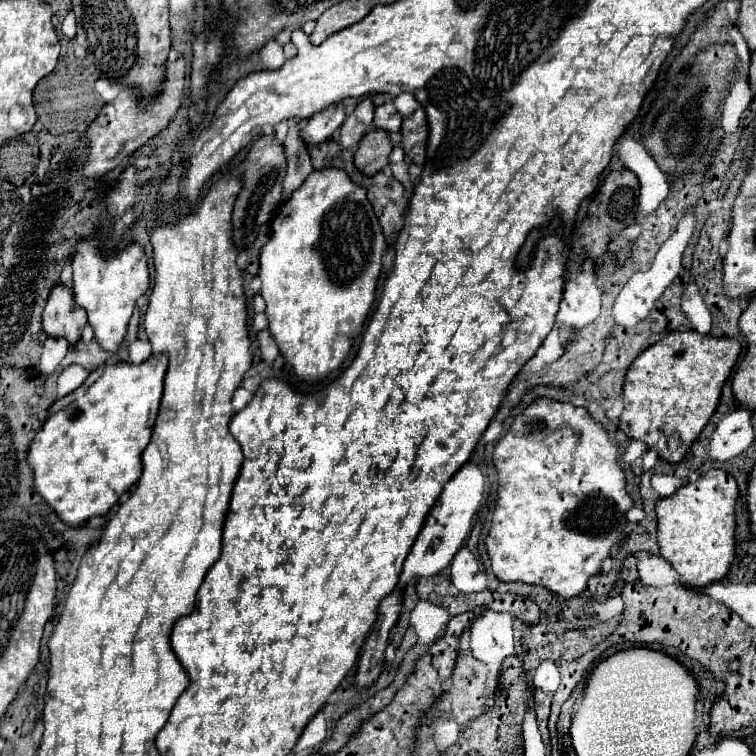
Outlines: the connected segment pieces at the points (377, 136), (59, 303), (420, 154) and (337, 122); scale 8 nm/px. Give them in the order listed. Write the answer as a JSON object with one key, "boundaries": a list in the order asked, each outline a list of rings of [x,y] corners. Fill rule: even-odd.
{"boundaries":[[[[371,129],[359,143],[355,151],[355,167],[365,175],[375,175],[385,165],[389,165],[389,155],[393,151],[391,137],[385,129]]],[[[57,283],[51,289],[43,311],[43,331],[49,337],[65,337],[73,345],[79,341],[85,325],[85,309],[79,309],[79,305],[75,305],[73,291],[67,285]]],[[[419,107],[401,125],[401,147],[403,147],[405,155],[409,155],[415,165],[423,165],[425,163],[427,133],[429,133],[427,117],[425,117],[425,111]]],[[[329,105],[323,109],[323,113],[315,113],[305,121],[305,127],[301,129],[301,135],[307,145],[319,145],[333,137],[333,133],[343,125],[345,121],[345,105]]]]}

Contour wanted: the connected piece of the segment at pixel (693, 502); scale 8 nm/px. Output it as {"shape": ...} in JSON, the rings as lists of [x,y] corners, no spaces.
{"shape":[[[709,469],[707,473],[703,473],[695,483],[687,483],[683,487],[677,489],[677,493],[663,497],[657,501],[655,505],[655,513],[657,513],[657,543],[659,543],[659,551],[661,557],[665,557],[673,569],[693,587],[705,587],[709,583],[721,581],[729,567],[731,561],[735,559],[735,501],[737,501],[737,483],[735,479],[723,471],[723,469]]]}

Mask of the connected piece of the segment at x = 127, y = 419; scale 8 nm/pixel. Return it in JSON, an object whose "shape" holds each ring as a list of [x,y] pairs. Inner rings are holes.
{"shape":[[[153,355],[147,363],[103,365],[103,375],[85,389],[77,389],[49,409],[47,421],[29,447],[29,465],[35,473],[35,491],[71,527],[95,515],[107,515],[119,497],[139,481],[141,453],[151,439],[167,355]]]}

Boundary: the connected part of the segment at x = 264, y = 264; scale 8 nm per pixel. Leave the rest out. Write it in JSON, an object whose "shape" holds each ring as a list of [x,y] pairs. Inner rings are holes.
{"shape":[[[327,167],[313,171],[303,185],[293,191],[293,199],[289,197],[277,209],[271,239],[261,249],[261,295],[267,303],[265,313],[279,351],[301,379],[315,383],[345,361],[353,337],[361,331],[375,301],[375,285],[385,247],[387,243],[367,199],[367,189],[357,187],[343,169]]]}

